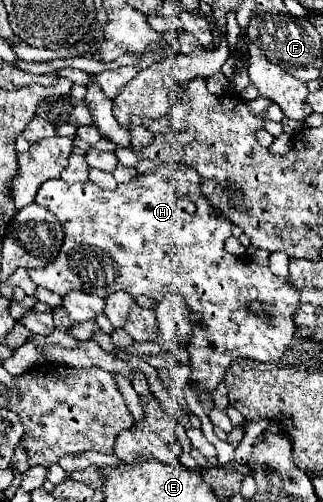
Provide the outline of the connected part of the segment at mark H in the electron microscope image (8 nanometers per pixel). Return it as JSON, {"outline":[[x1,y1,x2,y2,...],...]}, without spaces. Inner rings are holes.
{"outline":[[175,164,175,166,161,166,157,170,151,170,149,174,141,174,137,178,133,178,131,182,125,182,125,184,119,184,115,190,103,190,99,186,95,186,93,182,75,182,75,184,69,184,65,180,47,180,37,196,35,196,35,204,47,208,49,212,55,212,55,216,59,216,61,224,63,224,63,248,59,252,59,256,55,258,53,264,45,266,45,268,35,268,35,270,29,270,31,274,31,280,41,286,41,288,47,288,59,296,67,296,67,292,71,290,81,290,81,292,87,292,87,294,93,294,93,296,99,296,99,298,107,298,109,294,113,292,127,292,131,296,139,296,139,294,145,294,147,298,151,300,161,300,163,296,167,294,181,294,187,308,191,308,191,312,195,312,195,320,199,320,199,332,195,332,195,336,191,336,191,344,187,344,187,350,189,350,189,356,191,356,191,376,189,376,189,388,191,392,201,400,207,400,211,398,209,394,215,392,215,388,219,386,219,382,225,378,225,370,229,368,229,364,235,360,235,358,251,358,251,360,259,360,259,362,277,362,287,346,291,344,291,338,293,338,293,322,291,322,291,316,295,314,295,310,299,308,299,296,295,294,295,288,285,280,285,278,279,278,275,276,267,266,263,264,257,264,255,260,249,260,249,258,241,258,241,256,233,256,225,250,225,240,231,236,231,220,227,220,225,216,219,216,219,212,215,212,215,208,211,208,211,204,207,204,207,198,203,196,201,192,201,176,185,166,185,164],[251,300,259,300,263,304,269,304,269,310,277,316,283,314,283,318,275,318,273,324,269,324,271,320,263,322,259,318,251,318,247,316,245,312,245,304,251,302]]}

